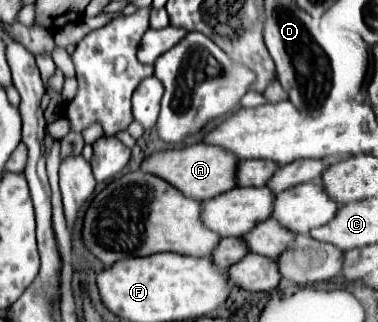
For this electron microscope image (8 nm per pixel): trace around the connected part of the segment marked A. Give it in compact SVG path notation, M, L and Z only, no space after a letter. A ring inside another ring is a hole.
M194 144L194 146L184 146L184 148L174 148L174 150L160 150L150 156L146 156L140 164L140 172L152 174L152 176L162 176L168 184L176 186L184 196L192 200L206 200L216 194L228 192L236 186L234 182L234 170L236 170L236 156L226 154L222 148L210 146L210 144Z

